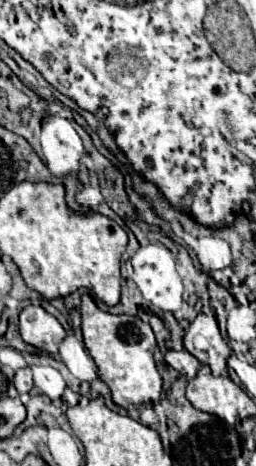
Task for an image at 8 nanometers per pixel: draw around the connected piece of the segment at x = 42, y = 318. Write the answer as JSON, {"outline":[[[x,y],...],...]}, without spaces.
{"outline":[[[26,306],[20,312],[18,330],[26,344],[46,354],[58,354],[58,346],[66,338],[62,324],[42,306]]]}

